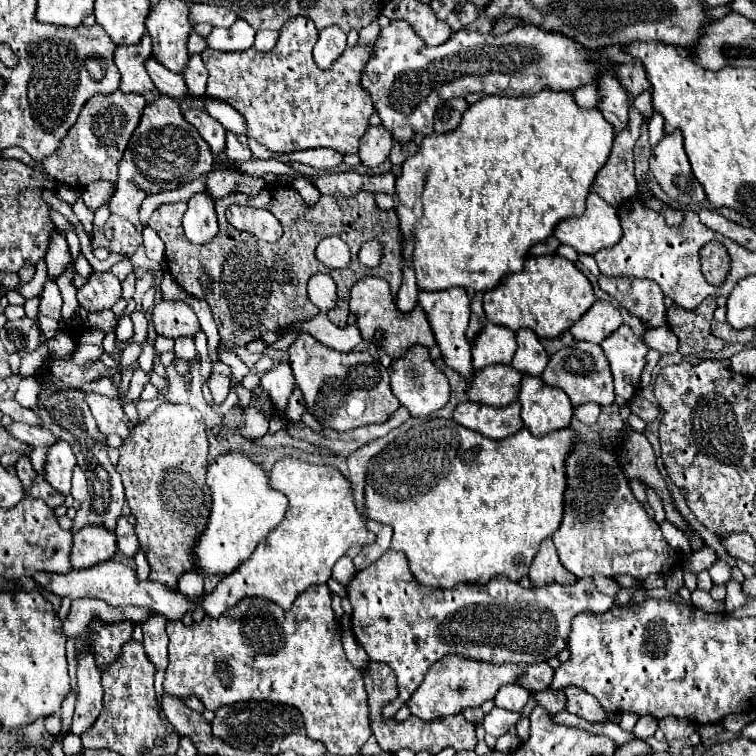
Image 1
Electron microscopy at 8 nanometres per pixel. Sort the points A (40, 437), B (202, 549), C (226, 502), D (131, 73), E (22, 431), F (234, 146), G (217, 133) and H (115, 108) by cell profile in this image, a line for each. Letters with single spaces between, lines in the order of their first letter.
A E
B C
D
F
G
H

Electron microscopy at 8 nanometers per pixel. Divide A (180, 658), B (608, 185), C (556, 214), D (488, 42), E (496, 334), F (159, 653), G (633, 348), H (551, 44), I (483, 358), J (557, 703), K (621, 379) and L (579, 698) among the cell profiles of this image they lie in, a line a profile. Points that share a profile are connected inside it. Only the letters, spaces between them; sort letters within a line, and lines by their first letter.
A
B
C
D H
E I
F
G K
J
L

